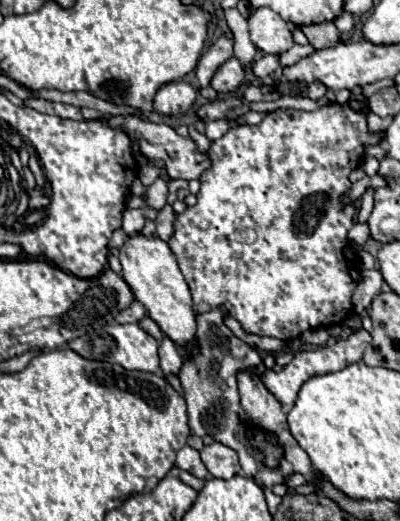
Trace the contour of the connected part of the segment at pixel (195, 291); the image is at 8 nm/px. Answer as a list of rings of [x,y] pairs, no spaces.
[[[338,102],[326,104],[314,112],[302,112],[302,110],[288,110],[288,108],[278,108],[272,110],[264,116],[264,120],[256,126],[232,126],[222,138],[214,140],[208,158],[210,158],[210,168],[202,174],[202,188],[200,196],[196,194],[198,202],[194,206],[188,206],[182,214],[176,214],[174,222],[174,234],[168,240],[172,252],[178,258],[180,270],[184,272],[184,278],[190,286],[192,292],[192,306],[196,312],[208,312],[212,308],[224,308],[228,316],[236,318],[242,328],[250,334],[258,336],[274,336],[278,340],[290,342],[298,338],[306,330],[314,328],[330,328],[340,324],[346,314],[352,310],[352,292],[360,280],[360,266],[358,266],[358,256],[350,248],[348,242],[348,228],[352,228],[352,218],[356,212],[356,206],[344,204],[342,198],[350,190],[350,172],[358,166],[358,160],[364,158],[364,148],[370,144],[380,144],[384,140],[384,132],[370,132],[366,124],[366,114],[368,110],[352,110],[350,106],[342,106]]]

